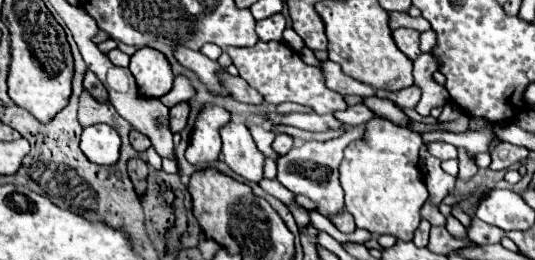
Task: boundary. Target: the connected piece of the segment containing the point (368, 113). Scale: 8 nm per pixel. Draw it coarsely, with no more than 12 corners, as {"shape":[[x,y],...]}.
{"shape":[[364,104],[348,106],[336,114],[350,126],[366,124],[376,114]]}

